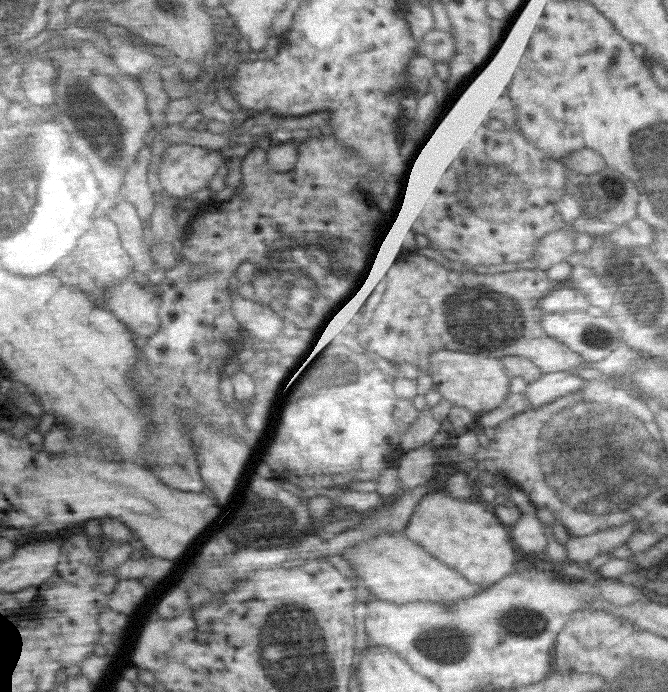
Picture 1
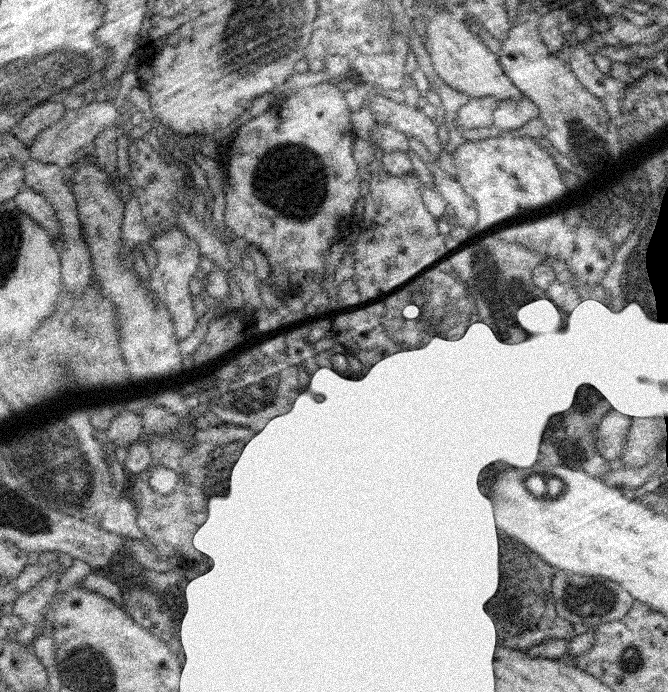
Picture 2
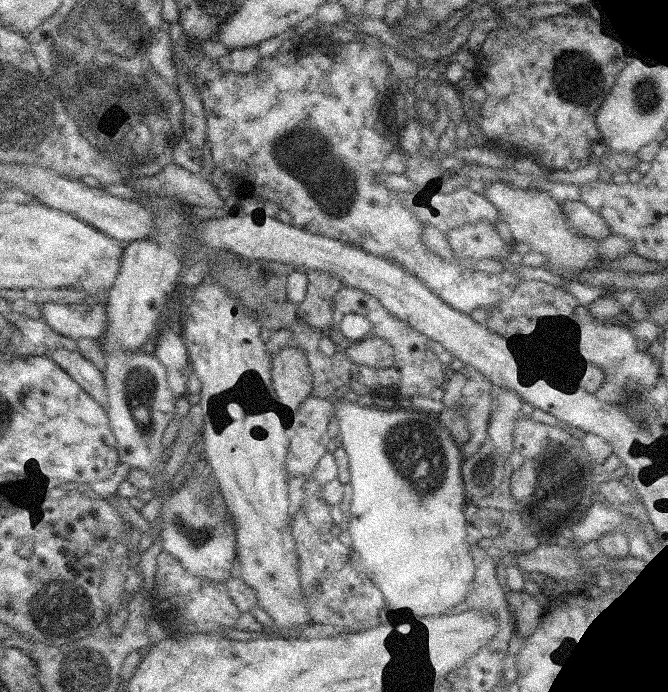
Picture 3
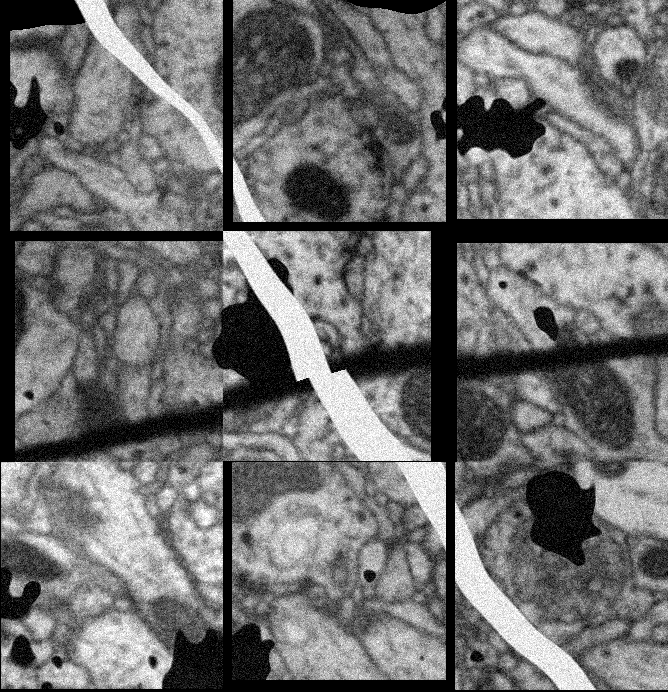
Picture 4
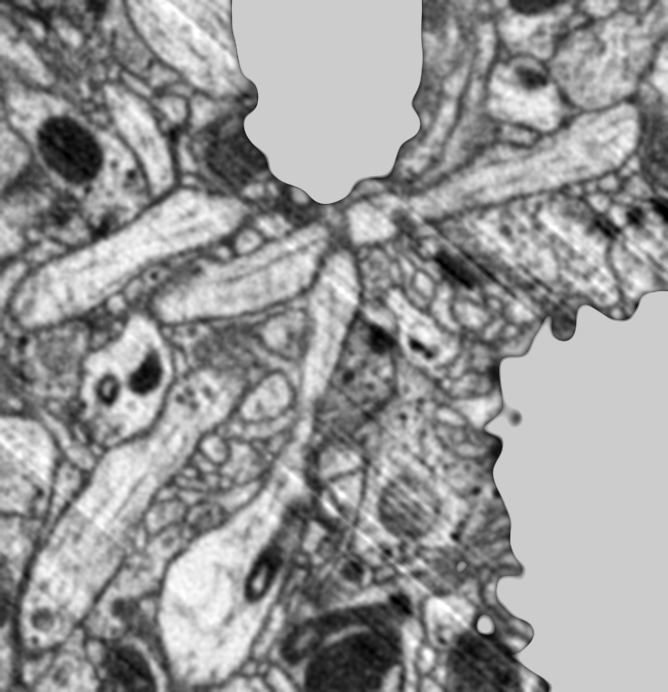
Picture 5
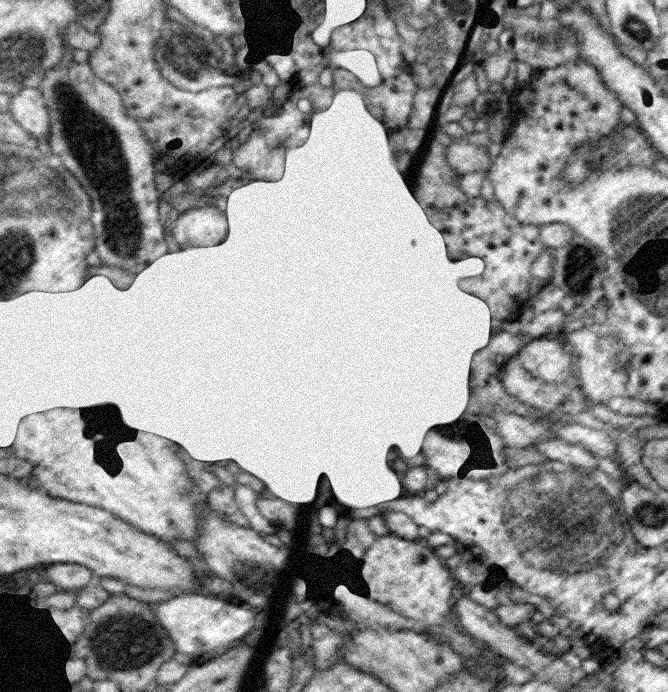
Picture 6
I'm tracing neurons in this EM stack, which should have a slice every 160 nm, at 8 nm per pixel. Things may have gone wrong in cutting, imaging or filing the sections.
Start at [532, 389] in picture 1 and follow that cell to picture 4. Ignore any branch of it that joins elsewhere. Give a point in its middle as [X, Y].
[474, 520]

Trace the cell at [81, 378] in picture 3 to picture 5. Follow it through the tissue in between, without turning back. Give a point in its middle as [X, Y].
[131, 120]

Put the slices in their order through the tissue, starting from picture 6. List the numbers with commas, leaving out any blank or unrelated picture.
6, 1, 4, 2, 5, 3

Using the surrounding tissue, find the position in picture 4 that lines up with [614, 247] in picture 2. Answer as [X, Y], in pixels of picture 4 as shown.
[667, 289]

